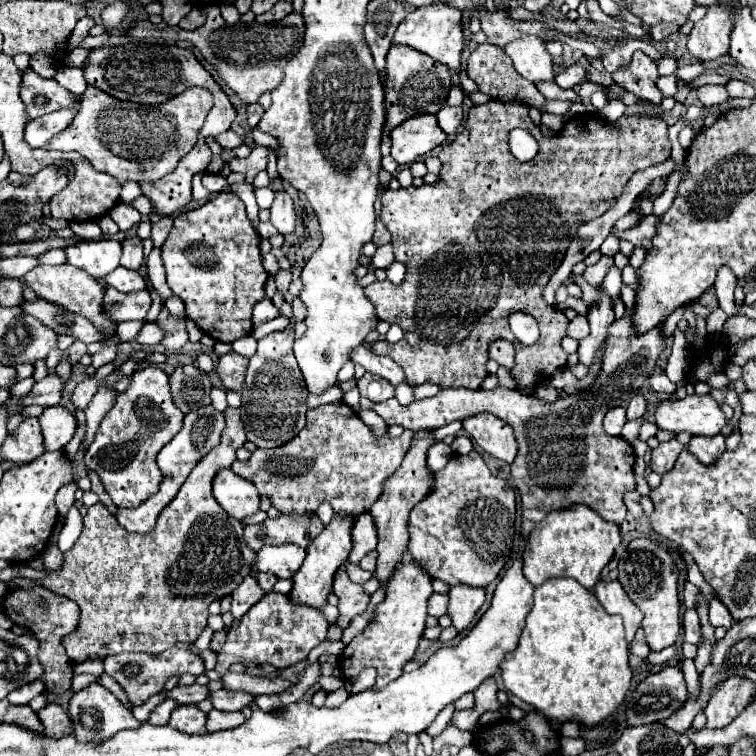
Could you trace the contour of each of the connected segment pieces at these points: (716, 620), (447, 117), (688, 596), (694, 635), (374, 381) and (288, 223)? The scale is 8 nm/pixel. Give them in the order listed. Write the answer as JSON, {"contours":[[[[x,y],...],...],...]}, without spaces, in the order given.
{"contours":[[[[712,598],[710,600],[710,624],[714,626],[714,628],[718,628],[718,626],[722,626],[722,628],[730,628],[732,626],[732,616],[730,616],[730,612],[728,612],[728,608],[724,608],[724,604],[720,602],[720,600],[716,600],[716,598]]],[[[442,106],[440,112],[436,114],[438,118],[438,126],[446,132],[452,134],[458,130],[458,126],[462,124],[462,108],[452,108],[452,106]]],[[[686,582],[686,586],[684,586],[684,604],[686,604],[686,608],[696,608],[700,594],[702,594],[702,592],[700,592],[698,586]]],[[[686,610],[684,614],[684,642],[700,646],[700,618],[696,614],[696,610]]],[[[364,374],[358,380],[358,388],[360,388],[360,394],[364,398],[368,398],[370,402],[384,402],[384,400],[388,400],[388,398],[394,396],[392,384],[388,384],[388,380],[384,380],[382,376]]],[[[278,192],[274,198],[274,204],[270,208],[272,212],[272,226],[280,232],[280,234],[292,234],[294,232],[294,204],[292,198],[286,192]]]]}

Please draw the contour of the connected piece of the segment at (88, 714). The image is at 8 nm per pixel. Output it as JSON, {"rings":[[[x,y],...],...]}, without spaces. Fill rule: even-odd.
{"rings":[[[90,684],[82,692],[76,692],[72,696],[72,700],[70,700],[68,714],[70,714],[72,722],[74,722],[74,736],[80,742],[100,744],[100,740],[108,740],[108,736],[114,736],[120,730],[140,726],[140,722],[132,716],[132,712],[110,690],[106,690],[100,684]]]}

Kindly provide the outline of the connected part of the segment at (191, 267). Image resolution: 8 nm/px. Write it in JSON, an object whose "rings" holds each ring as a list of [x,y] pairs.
{"rings":[[[220,192],[214,200],[200,208],[176,216],[174,226],[162,246],[162,260],[166,266],[166,280],[170,290],[186,304],[186,318],[202,328],[204,334],[218,342],[230,344],[252,332],[252,308],[264,298],[268,272],[262,266],[260,236],[250,226],[244,202],[232,192]]]}

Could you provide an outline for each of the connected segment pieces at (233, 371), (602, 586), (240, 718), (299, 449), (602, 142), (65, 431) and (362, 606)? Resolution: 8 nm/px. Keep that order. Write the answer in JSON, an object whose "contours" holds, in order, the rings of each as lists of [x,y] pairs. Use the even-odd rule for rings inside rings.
{"contours":[[[[230,352],[230,354],[220,356],[216,372],[218,372],[218,376],[222,378],[222,382],[228,390],[242,392],[242,382],[244,382],[246,368],[248,368],[248,358],[240,356],[236,352]]],[[[614,580],[614,582],[598,582],[596,588],[594,588],[594,594],[596,594],[596,598],[600,600],[600,604],[604,606],[604,610],[608,614],[620,614],[624,618],[626,640],[630,644],[636,630],[640,628],[640,622],[642,622],[640,608],[624,594],[618,580]]],[[[212,710],[208,714],[208,732],[220,732],[220,730],[228,730],[228,728],[236,728],[240,724],[244,724],[244,714],[242,712],[220,712],[220,710]]],[[[332,402],[332,404],[322,404],[314,410],[306,412],[308,420],[306,426],[300,430],[298,436],[294,436],[288,444],[282,444],[280,448],[272,450],[262,450],[256,448],[252,456],[246,462],[236,460],[232,464],[232,470],[240,474],[246,480],[252,480],[254,486],[262,496],[268,496],[272,506],[280,510],[282,514],[288,512],[314,512],[322,502],[330,502],[334,512],[340,514],[352,514],[358,516],[362,512],[368,512],[370,506],[374,504],[376,498],[380,498],[384,480],[392,476],[392,472],[400,466],[404,460],[412,432],[406,430],[402,436],[392,438],[390,434],[384,434],[382,438],[376,438],[372,430],[362,422],[362,418],[344,402]]],[[[490,100],[488,104],[472,106],[462,128],[438,154],[442,162],[438,184],[424,184],[420,188],[408,186],[396,192],[386,190],[380,196],[380,218],[392,234],[394,256],[398,262],[406,264],[408,272],[398,286],[388,280],[376,280],[364,288],[364,294],[374,304],[380,320],[396,322],[404,332],[418,334],[420,344],[410,346],[406,340],[400,340],[396,344],[374,342],[370,346],[376,354],[390,356],[400,364],[400,368],[404,368],[406,384],[410,386],[430,382],[440,388],[478,390],[486,378],[488,348],[498,338],[506,338],[516,346],[514,378],[520,388],[540,386],[540,382],[546,382],[556,368],[566,366],[568,354],[562,350],[560,340],[566,336],[568,318],[552,316],[552,306],[546,304],[544,310],[544,302],[534,302],[526,296],[526,284],[532,280],[536,284],[548,284],[552,272],[562,262],[576,228],[612,208],[634,172],[660,164],[670,156],[668,126],[658,116],[622,116],[614,124],[594,114],[576,116],[566,122],[556,136],[538,138],[540,150],[530,162],[520,162],[510,154],[508,134],[512,128],[526,128],[532,134],[532,120],[526,104]],[[512,312],[528,312],[536,318],[540,326],[536,344],[524,346],[516,340],[508,326],[508,316]]],[[[64,406],[46,408],[44,414],[38,420],[40,420],[40,426],[42,426],[46,452],[62,450],[72,440],[74,430],[76,430],[76,418]]],[[[340,566],[338,572],[336,572],[336,576],[334,576],[334,594],[336,594],[338,600],[340,600],[340,602],[338,602],[340,614],[338,614],[338,618],[336,618],[336,624],[344,630],[356,614],[360,614],[360,612],[366,610],[366,606],[368,606],[368,602],[370,602],[370,596],[364,594],[364,590],[362,590],[360,584],[354,584],[354,582],[346,576],[344,566]]]]}

